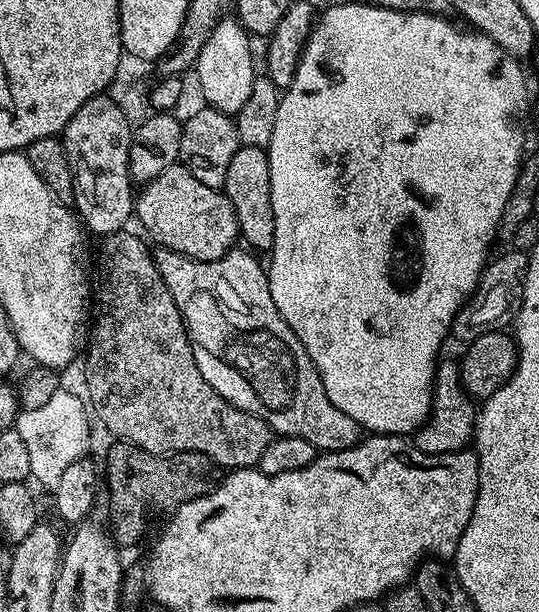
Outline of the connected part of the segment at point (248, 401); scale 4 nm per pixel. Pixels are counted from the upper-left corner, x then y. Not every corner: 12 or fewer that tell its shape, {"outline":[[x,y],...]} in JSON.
{"outline":[[248,251],[154,260],[202,379],[337,453],[338,411]]}

